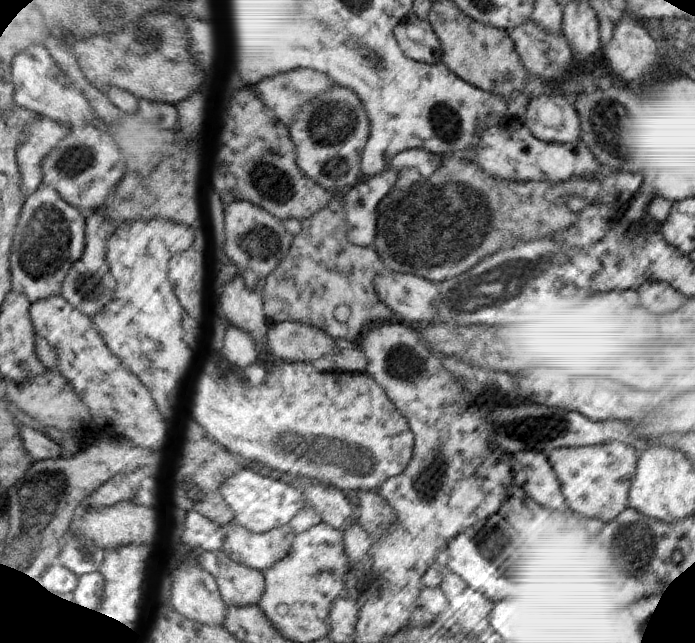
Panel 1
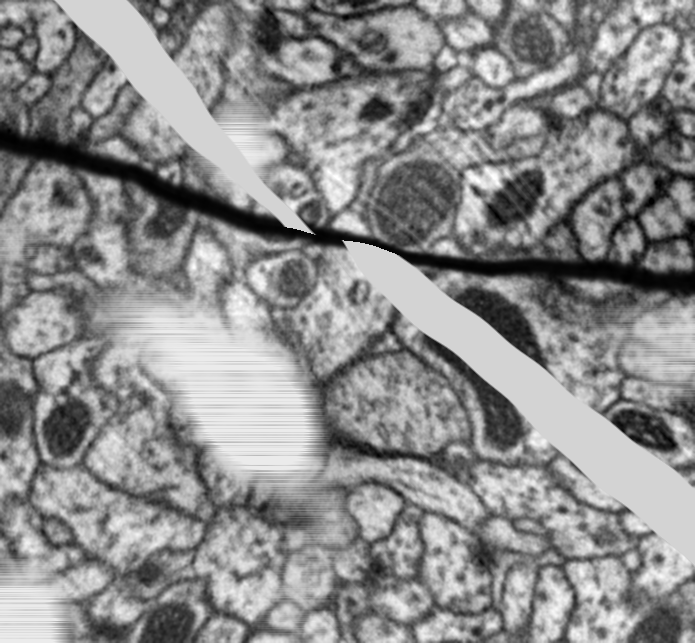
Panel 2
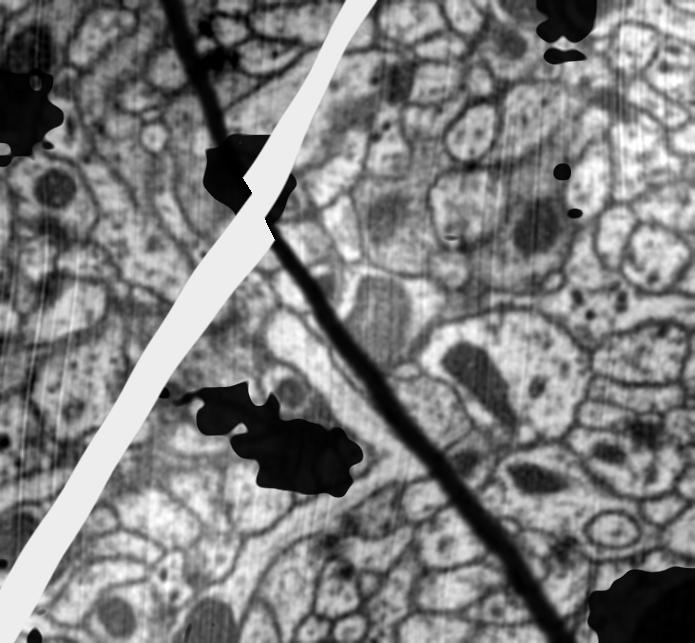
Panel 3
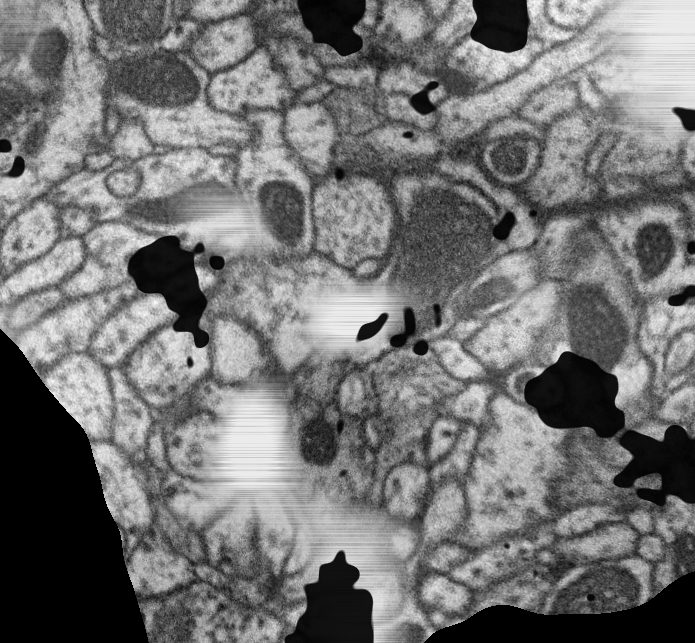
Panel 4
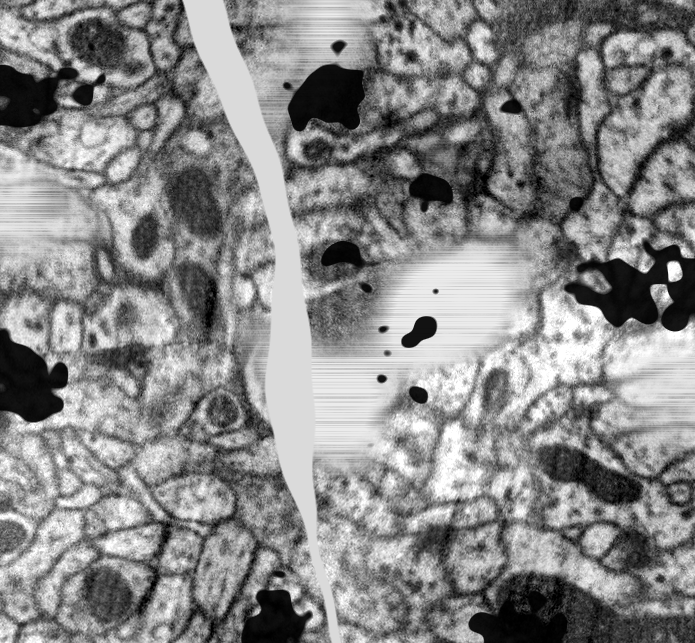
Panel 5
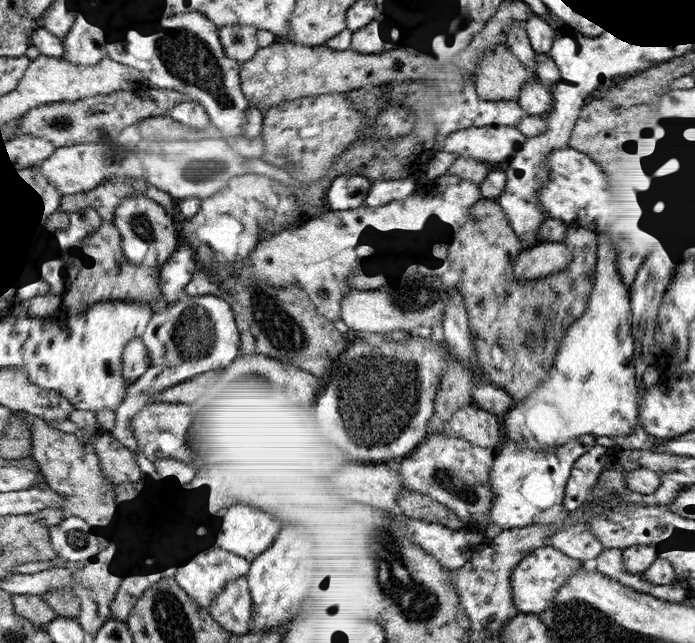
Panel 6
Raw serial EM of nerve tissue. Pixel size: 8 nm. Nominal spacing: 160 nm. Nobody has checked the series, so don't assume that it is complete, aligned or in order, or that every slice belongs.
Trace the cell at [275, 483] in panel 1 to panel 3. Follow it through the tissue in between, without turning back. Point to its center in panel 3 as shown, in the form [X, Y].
[425, 500]

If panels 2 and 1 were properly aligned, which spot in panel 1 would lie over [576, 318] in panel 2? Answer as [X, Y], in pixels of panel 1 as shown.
[501, 416]

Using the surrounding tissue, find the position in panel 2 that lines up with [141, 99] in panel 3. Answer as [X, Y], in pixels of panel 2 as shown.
[151, 157]

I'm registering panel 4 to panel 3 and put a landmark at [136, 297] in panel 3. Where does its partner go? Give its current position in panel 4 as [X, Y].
[652, 183]

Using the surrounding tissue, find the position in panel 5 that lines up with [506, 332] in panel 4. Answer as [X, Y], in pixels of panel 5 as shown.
[305, 215]

